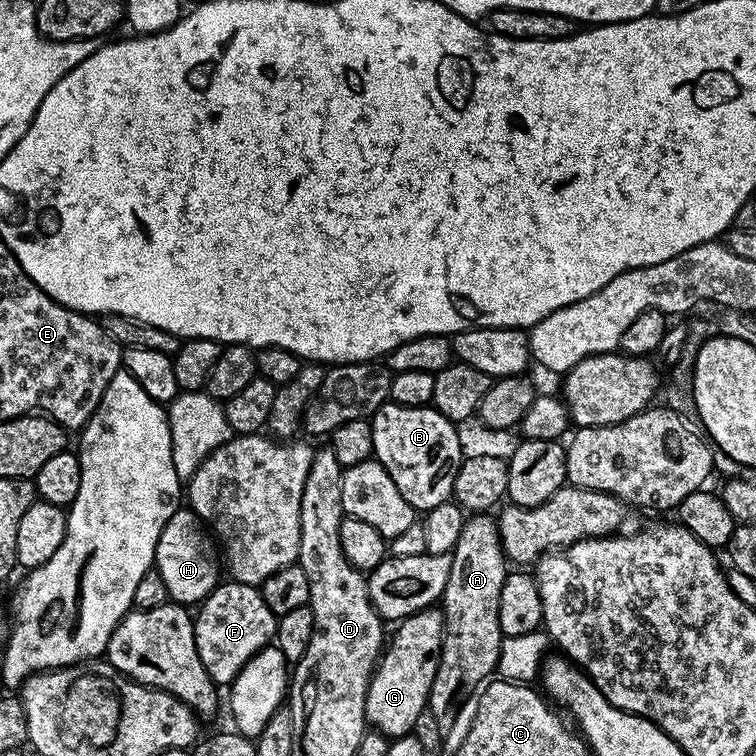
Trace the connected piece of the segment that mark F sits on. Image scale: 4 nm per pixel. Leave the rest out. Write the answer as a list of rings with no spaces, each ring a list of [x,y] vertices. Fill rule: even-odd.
[[[218,583],[199,605],[200,613],[197,611],[194,616],[194,642],[198,646],[198,658],[202,658],[206,674],[210,674],[212,683],[217,686],[231,685],[249,658],[273,643],[278,619],[270,606],[266,606],[257,585],[227,583]]]

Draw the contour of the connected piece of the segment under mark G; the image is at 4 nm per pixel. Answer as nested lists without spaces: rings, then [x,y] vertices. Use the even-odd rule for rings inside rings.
[[[436,606],[425,608],[399,621],[395,628],[396,633],[393,636],[391,633],[390,643],[378,661],[364,699],[365,721],[389,738],[409,735],[420,715],[425,715],[444,641],[444,614]]]

